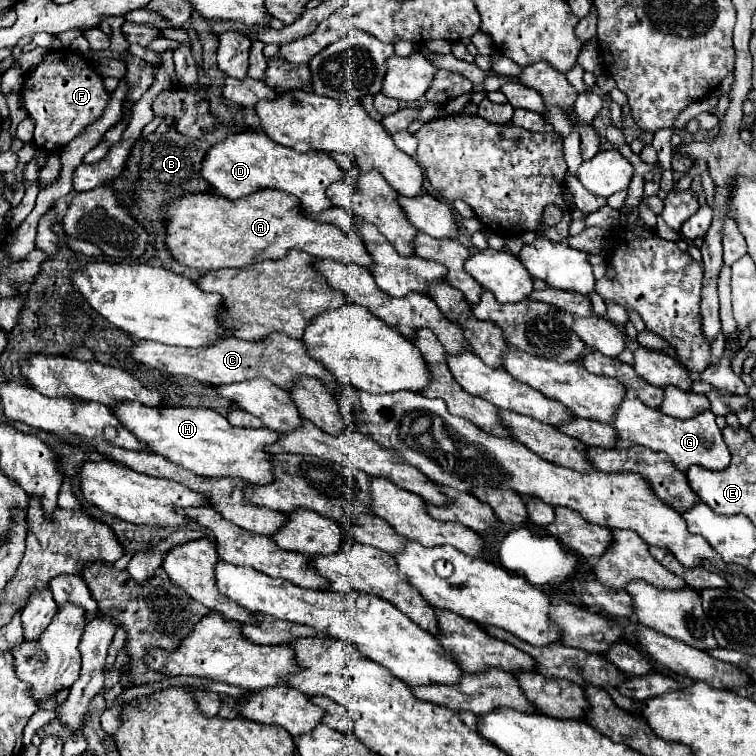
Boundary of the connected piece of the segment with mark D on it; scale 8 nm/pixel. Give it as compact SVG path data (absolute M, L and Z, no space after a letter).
M243 130L243 132L229 134L223 142L217 142L205 152L203 162L201 162L201 176L211 184L211 188L217 194L229 200L243 198L261 188L275 188L275 190L283 190L295 196L301 208L313 214L319 210L327 210L331 206L331 202L327 202L325 188L331 182L343 180L343 178L345 182L355 184L357 170L353 168L353 170L343 172L337 166L337 162L321 150L297 152L297 150L291 150L289 146L277 144L265 132Z

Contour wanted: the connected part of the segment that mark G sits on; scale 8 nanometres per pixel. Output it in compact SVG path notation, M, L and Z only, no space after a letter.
M635 392L625 394L623 402L619 404L615 418L611 426L617 430L617 446L627 448L627 446L645 446L655 452L665 452L671 462L675 462L675 468L685 472L689 466L699 464L707 470L723 470L731 462L731 452L727 444L723 442L721 430L715 424L715 414L713 412L701 412L691 420L679 420L665 416L661 410L645 406Z

